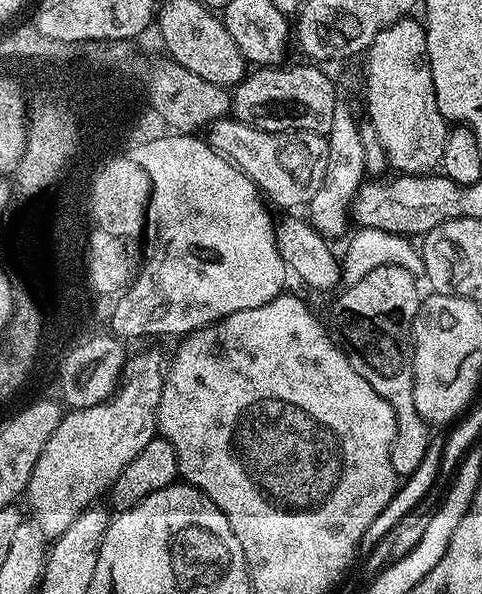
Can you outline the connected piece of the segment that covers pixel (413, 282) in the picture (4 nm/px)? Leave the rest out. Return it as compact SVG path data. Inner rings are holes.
M384 265L382 268L372 270L360 281L349 284L345 288L346 292L335 301L330 307L330 323L328 319L328 330L330 337L337 347L341 347L352 369L392 405L396 413L396 437L392 445L392 469L399 477L407 477L416 472L423 461L428 450L431 428L420 417L416 411L416 401L414 400L414 345L412 342L412 332L414 330L414 318L418 312L420 294L418 295L419 280L414 278L407 269L402 269L396 265Z

